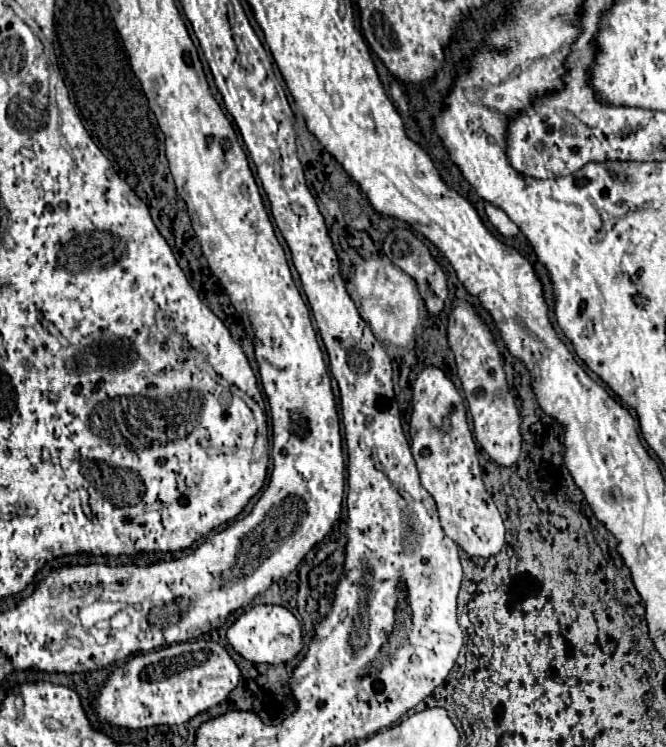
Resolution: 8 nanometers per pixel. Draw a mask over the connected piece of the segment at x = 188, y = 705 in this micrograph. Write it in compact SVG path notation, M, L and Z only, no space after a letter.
M195 640L195 642L181 642L175 646L167 646L161 650L137 654L131 658L127 664L117 666L115 672L107 678L101 696L99 696L99 718L107 720L111 726L127 728L127 730L137 730L137 728L149 728L157 724L185 724L193 716L207 712L215 708L219 702L223 702L229 692L239 684L241 680L241 670L235 664L235 660L229 656L229 652L217 644L217 642L205 642L205 640Z

